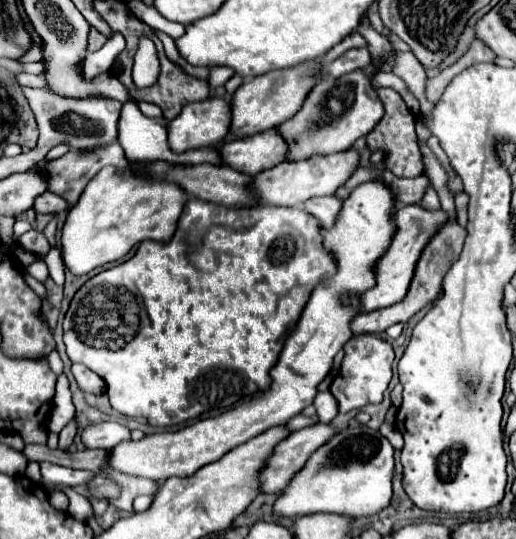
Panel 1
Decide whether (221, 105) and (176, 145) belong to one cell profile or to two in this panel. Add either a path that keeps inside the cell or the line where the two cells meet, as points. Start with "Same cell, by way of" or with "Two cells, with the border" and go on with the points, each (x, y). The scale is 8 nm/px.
Same cell, by way of (181, 133)

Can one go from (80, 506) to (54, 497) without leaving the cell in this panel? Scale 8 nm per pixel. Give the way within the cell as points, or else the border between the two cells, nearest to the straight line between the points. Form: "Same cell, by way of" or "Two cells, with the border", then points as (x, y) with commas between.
Two cells, with the border (49, 493), (55, 492), (55, 490), (62, 490), (62, 492), (65, 492), (66, 496), (69, 498), (69, 506), (66, 513)

